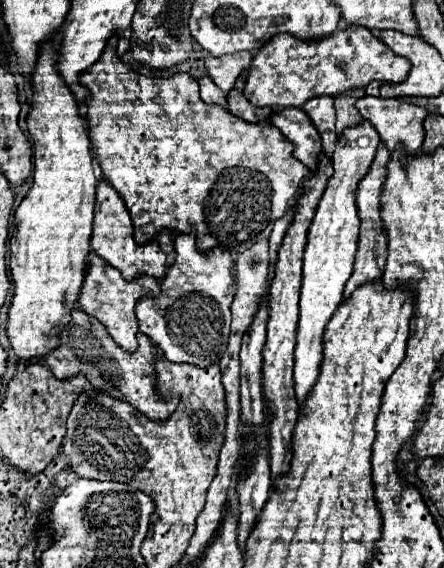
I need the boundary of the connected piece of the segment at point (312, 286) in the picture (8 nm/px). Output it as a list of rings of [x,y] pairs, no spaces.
[[[362,121],[358,123],[358,127],[350,127],[350,131],[342,131],[342,135],[338,137],[334,155],[332,155],[332,163],[334,163],[334,175],[328,179],[326,183],[326,191],[320,199],[320,205],[316,209],[316,215],[312,219],[312,225],[308,229],[308,243],[304,249],[304,269],[302,269],[302,293],[300,293],[300,321],[298,321],[298,339],[296,339],[296,353],[294,353],[294,389],[296,389],[296,399],[298,403],[302,403],[308,395],[308,391],[312,389],[312,385],[318,379],[320,373],[320,361],[322,361],[322,335],[324,329],[332,317],[332,313],[338,309],[340,301],[342,301],[342,293],[344,293],[344,285],[352,275],[352,263],[354,263],[354,255],[356,255],[356,243],[358,243],[358,227],[360,227],[360,219],[358,219],[358,209],[354,205],[354,193],[356,187],[360,183],[360,179],[366,175],[366,171],[370,169],[370,163],[376,155],[376,147],[380,143],[378,133],[374,131],[370,121]]]

